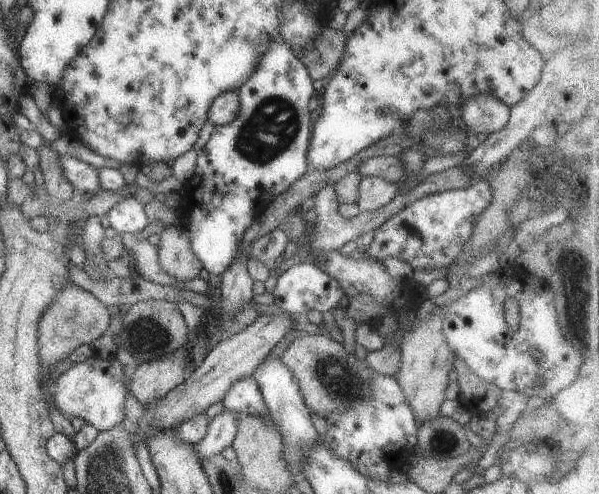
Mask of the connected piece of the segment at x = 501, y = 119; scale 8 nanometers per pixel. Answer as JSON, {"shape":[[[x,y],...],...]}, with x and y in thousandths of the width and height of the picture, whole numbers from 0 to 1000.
{"shape":[[[796,190],[768,211],[770,235],[786,259],[788,273],[810,267],[823,271],[846,255],[853,217],[816,190]]]}

